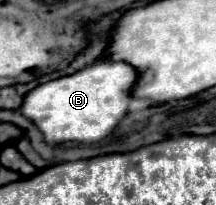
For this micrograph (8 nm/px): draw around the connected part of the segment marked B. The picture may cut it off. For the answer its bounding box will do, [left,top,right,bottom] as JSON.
[19,59,139,143]

